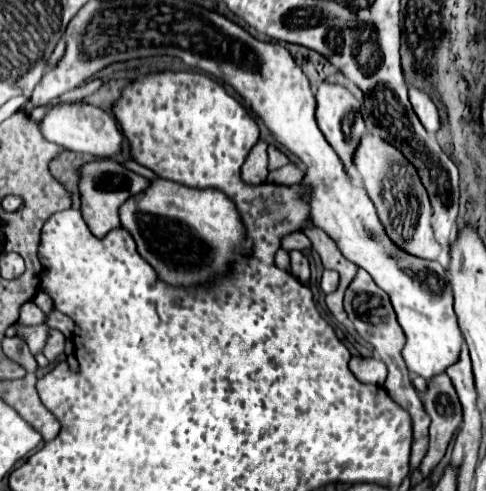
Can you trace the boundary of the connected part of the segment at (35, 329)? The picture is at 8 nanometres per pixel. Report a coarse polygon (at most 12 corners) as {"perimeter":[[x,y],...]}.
{"perimeter":[[16,323],[16,335],[28,343],[32,355],[46,343],[46,325]]}

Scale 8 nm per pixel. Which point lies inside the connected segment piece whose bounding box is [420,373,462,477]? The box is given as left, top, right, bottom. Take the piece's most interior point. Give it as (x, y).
(441, 402)

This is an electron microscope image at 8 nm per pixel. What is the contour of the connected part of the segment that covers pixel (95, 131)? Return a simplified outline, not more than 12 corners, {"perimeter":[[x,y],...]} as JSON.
{"perimeter":[[84,103],[60,105],[40,123],[44,139],[78,153],[112,157],[116,119]]}

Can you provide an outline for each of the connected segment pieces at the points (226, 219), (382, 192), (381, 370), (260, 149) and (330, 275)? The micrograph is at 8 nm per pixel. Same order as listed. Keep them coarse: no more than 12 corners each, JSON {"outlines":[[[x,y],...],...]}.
{"outlines":[[[154,179],[120,207],[138,253],[174,287],[246,251],[234,203]],[[360,137],[354,165],[390,239],[436,259],[428,191],[396,147]],[[369,358],[350,359],[349,368],[362,383],[384,385],[386,365]],[[266,141],[252,147],[242,179],[260,185],[268,177]],[[323,271],[320,289],[332,293],[338,287],[338,275]]]}

